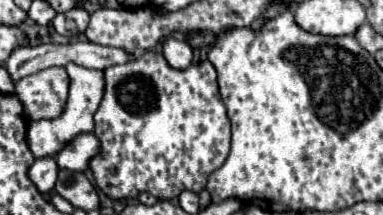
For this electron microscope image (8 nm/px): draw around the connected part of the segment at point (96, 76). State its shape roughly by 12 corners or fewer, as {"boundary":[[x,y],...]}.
{"boundary":[[69,63],[69,97],[55,119],[31,121],[37,159],[93,133],[103,71]]}

